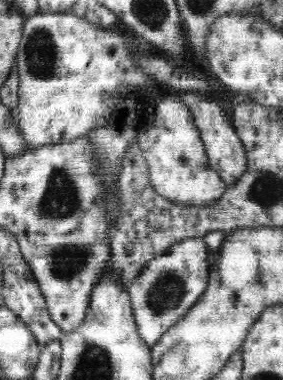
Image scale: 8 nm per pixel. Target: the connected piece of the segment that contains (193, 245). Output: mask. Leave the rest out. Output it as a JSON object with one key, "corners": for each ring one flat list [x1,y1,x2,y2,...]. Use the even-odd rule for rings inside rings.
{"corners":[[203,237,185,238,175,242,166,252,146,263,128,292,132,302,137,331,145,344,157,344,160,337,181,320,204,295,210,276,209,248]]}

